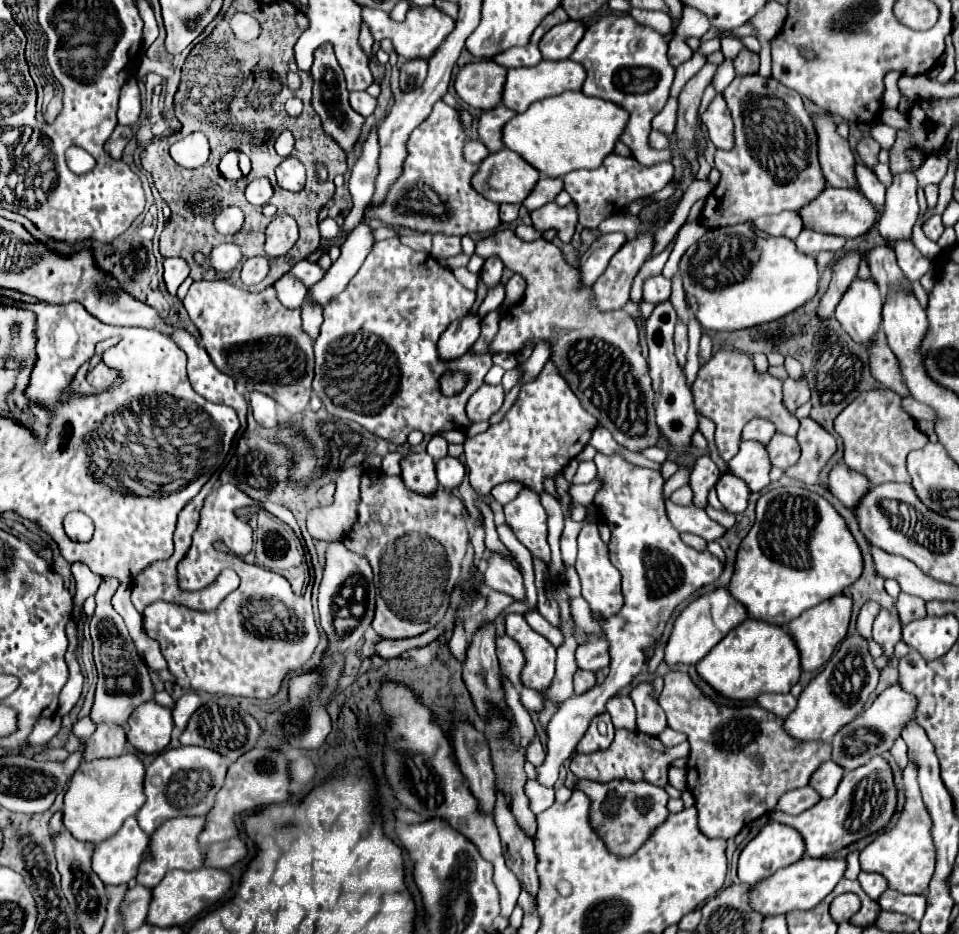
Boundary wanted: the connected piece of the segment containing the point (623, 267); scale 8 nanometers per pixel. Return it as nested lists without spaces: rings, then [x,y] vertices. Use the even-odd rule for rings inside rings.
[[[654,230],[644,232],[640,238],[626,242],[610,260],[604,274],[592,286],[592,306],[600,312],[620,310],[628,302],[630,286],[644,260],[652,252]]]

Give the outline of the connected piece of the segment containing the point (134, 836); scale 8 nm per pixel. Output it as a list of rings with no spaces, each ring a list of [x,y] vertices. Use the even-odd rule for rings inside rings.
[[[128,818],[118,834],[96,844],[92,854],[92,870],[104,884],[128,884],[136,876],[148,840],[148,834],[140,830],[136,818]]]

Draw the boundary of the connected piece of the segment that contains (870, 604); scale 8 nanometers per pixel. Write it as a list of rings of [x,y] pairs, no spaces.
[[[868,600],[860,612],[858,612],[858,618],[856,618],[856,630],[864,636],[864,638],[870,638],[870,630],[872,630],[872,620],[874,616],[878,614],[880,610],[880,604],[876,604],[874,600]]]

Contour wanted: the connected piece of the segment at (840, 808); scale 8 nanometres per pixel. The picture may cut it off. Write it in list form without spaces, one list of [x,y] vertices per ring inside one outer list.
[[[872,758],[872,762],[860,766],[860,770],[852,770],[844,774],[836,794],[828,800],[820,800],[814,808],[790,816],[784,812],[772,812],[770,820],[776,820],[780,824],[792,826],[800,832],[806,844],[806,854],[812,858],[822,858],[826,854],[832,854],[844,846],[848,846],[854,840],[860,840],[888,824],[888,820],[894,814],[896,806],[896,786],[890,772],[890,766],[880,758]]]

